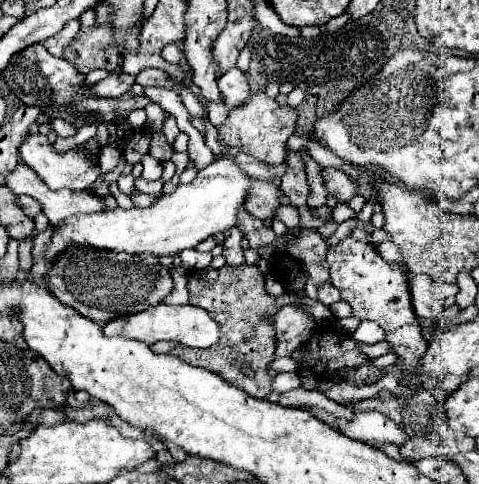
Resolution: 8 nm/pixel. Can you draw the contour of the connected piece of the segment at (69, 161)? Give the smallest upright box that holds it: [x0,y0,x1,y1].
[20,133,100,191]

